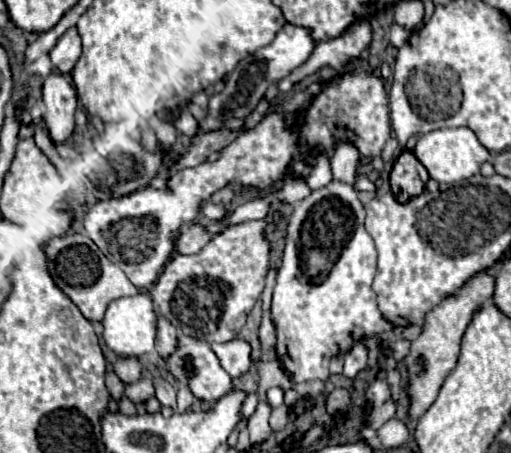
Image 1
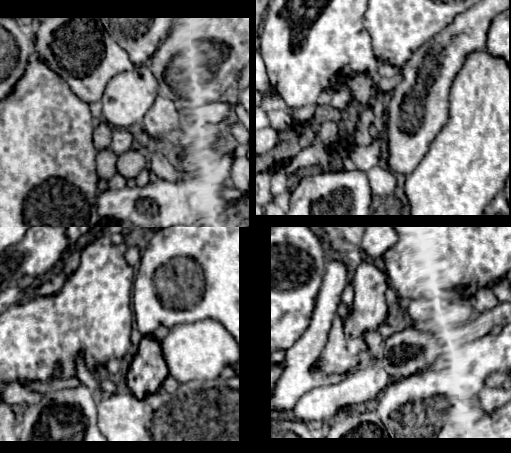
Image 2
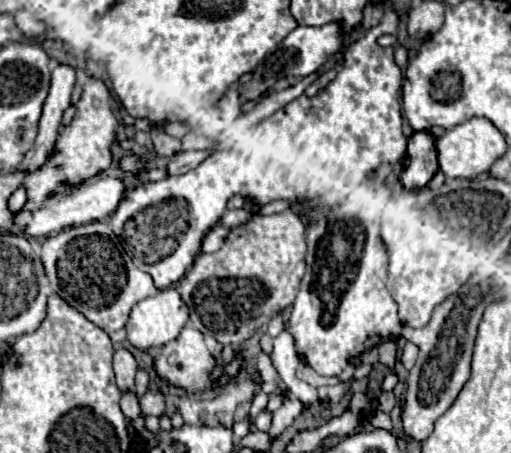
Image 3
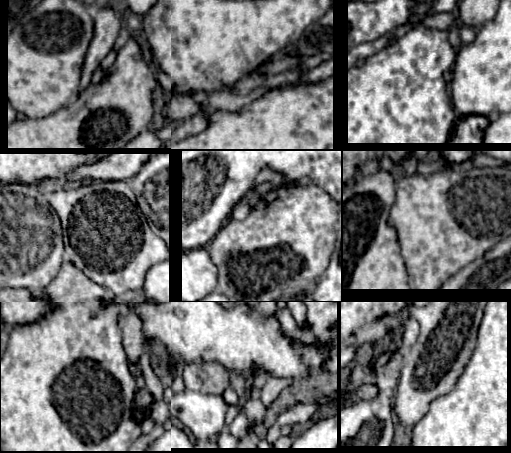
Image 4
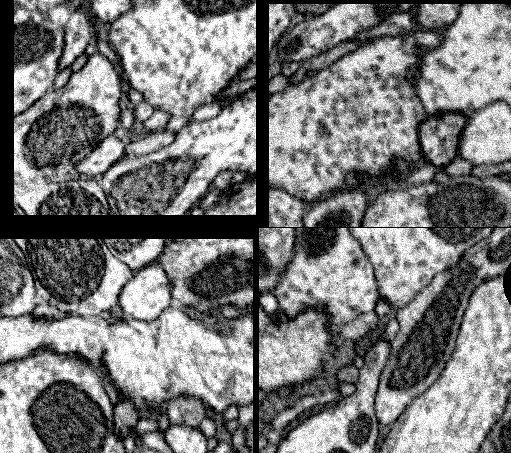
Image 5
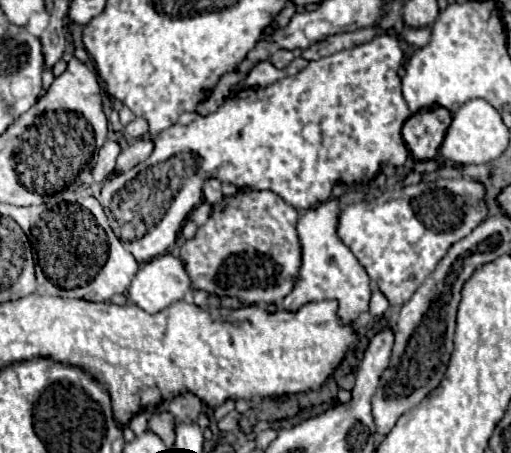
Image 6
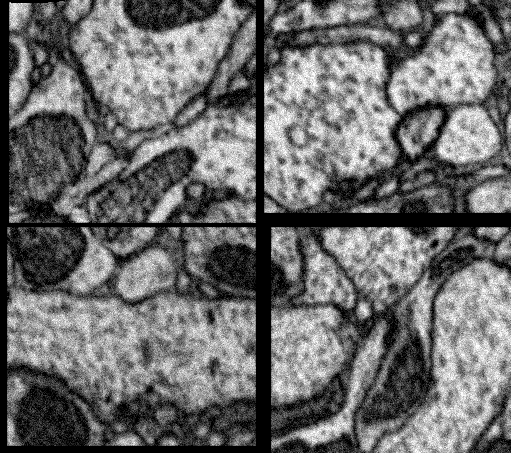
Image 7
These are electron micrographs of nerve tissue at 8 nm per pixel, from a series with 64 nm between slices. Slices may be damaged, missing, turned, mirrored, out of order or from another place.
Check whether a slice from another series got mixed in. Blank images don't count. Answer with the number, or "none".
none

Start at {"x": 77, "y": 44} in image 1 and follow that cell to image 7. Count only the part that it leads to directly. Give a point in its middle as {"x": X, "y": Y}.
{"x": 80, "y": 3}

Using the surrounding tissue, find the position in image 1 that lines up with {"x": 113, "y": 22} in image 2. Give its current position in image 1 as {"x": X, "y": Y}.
{"x": 111, "y": 245}

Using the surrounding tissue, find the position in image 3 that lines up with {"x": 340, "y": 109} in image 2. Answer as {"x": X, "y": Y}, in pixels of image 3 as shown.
{"x": 368, "y": 379}

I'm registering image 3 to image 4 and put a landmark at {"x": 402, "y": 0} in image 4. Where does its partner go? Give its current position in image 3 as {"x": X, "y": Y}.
{"x": 348, "y": 20}

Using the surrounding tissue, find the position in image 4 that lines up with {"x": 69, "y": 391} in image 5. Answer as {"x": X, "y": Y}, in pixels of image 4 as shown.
{"x": 93, "y": 368}

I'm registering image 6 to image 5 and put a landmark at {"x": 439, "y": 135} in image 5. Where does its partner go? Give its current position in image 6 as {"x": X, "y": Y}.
{"x": 419, "y": 134}

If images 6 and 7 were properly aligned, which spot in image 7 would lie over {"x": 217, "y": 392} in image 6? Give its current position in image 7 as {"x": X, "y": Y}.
{"x": 197, "y": 393}

